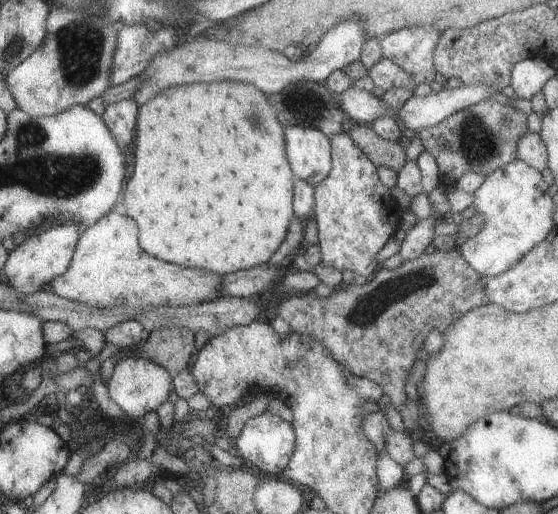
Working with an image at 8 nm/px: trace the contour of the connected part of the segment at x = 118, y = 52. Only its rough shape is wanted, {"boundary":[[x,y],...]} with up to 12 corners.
{"boundary":[[163,25],[117,30],[109,84],[136,77],[151,58],[171,49],[179,33]]}

